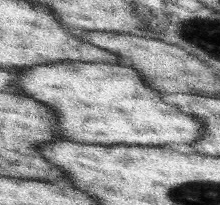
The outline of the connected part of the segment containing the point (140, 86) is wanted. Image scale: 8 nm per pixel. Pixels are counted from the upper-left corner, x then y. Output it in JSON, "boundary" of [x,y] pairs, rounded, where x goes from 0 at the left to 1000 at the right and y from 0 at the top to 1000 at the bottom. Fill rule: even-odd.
{"boundary":[[[295,302],[259,317],[182,317],[95,356],[86,454],[168,493],[223,502],[268,551],[268,620],[314,688],[450,698],[450,707],[759,707],[759,698],[877,698],[914,673],[927,620],[914,585],[859,556],[855,532],[741,502],[723,444],[650,395],[655,371],[618,332],[568,307]]]}

